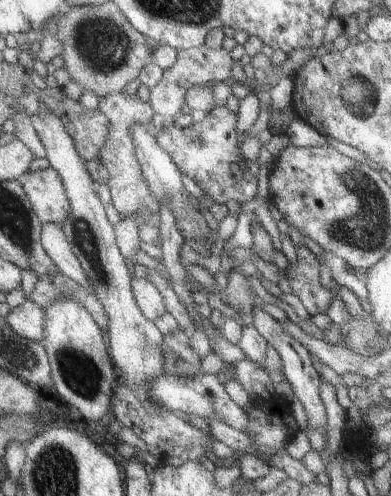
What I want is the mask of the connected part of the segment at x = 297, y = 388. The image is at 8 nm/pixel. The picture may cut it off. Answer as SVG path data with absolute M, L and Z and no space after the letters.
M253 308L253 323L252 325L266 338L269 345L274 346L283 362L283 374L293 388L293 394L298 398L307 414L308 424L306 426L305 436L308 439L311 449L317 452L322 452L328 448L328 416L326 416L326 406L322 402L321 389L323 381L320 379L320 374L312 362L312 356L306 348L292 338L286 330L282 330L282 326L278 324L278 320L273 318L260 308Z

